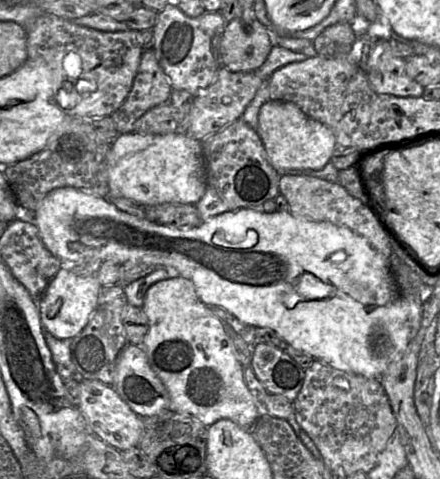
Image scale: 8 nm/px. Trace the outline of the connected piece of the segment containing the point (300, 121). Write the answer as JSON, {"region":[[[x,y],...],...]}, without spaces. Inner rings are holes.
{"region":[[[268,100],[260,108],[257,132],[276,170],[323,168],[337,145],[334,131],[288,101]]]}

